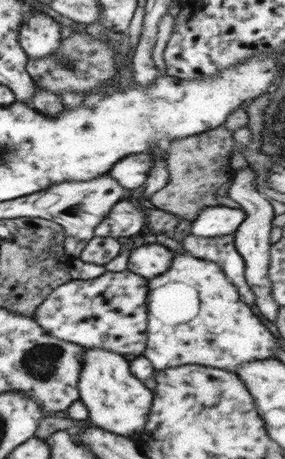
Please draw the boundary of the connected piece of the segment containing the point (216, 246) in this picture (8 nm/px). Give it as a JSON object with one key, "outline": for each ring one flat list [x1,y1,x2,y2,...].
{"outline":[[189,233,183,240,183,246,192,256,218,264,226,278,238,289,240,299,249,307,256,304,256,297,245,279,245,262,236,250,234,234,204,238]]}

